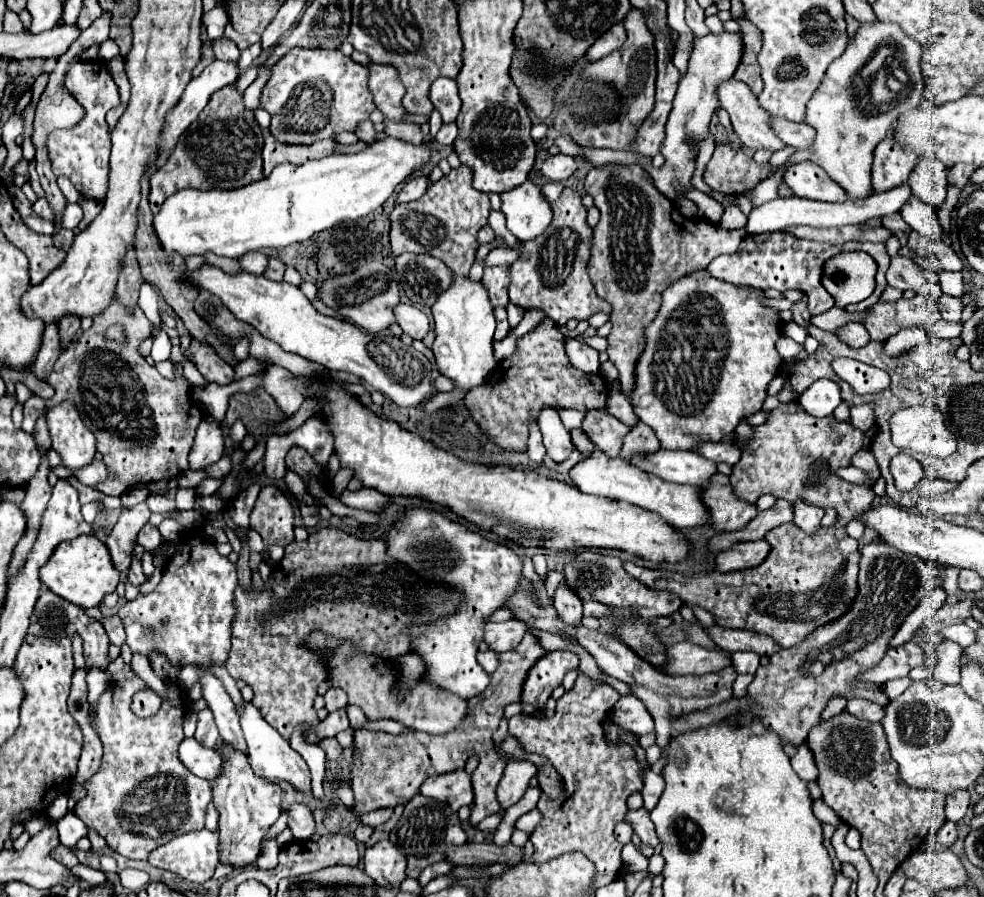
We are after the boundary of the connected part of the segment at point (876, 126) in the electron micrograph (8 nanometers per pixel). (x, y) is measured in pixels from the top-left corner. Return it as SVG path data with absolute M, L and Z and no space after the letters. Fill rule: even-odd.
M875 21L873 25L859 25L845 53L829 65L823 83L809 99L805 123L817 129L813 147L809 151L799 151L791 155L791 159L783 167L789 169L793 163L801 163L807 159L815 161L827 171L827 175L837 185L845 189L851 201L861 201L869 197L873 151L877 143L885 139L897 115L921 103L923 93L925 93L925 79L921 73L921 45L917 45L917 41L913 41L911 37L905 37L899 25L893 23ZM881 47L887 47L887 57L879 69L873 69L871 63L875 61L875 53ZM901 71L905 71L907 81L903 81ZM879 79L885 79L885 89L889 93L895 91L895 87L891 87L891 83L895 81L897 95L885 93L883 99L881 95L873 95L873 85Z

